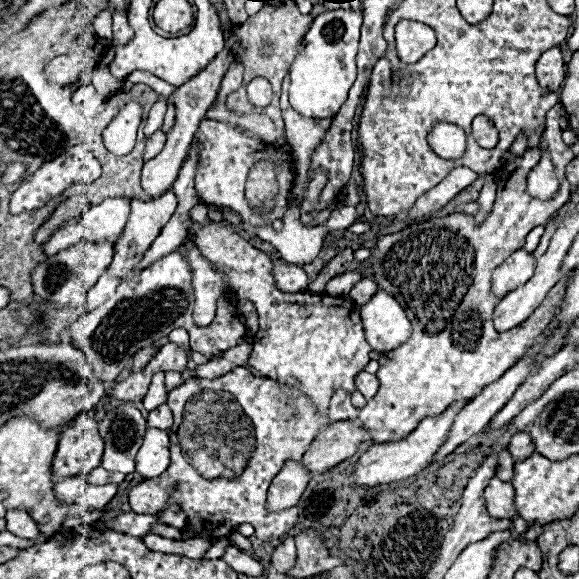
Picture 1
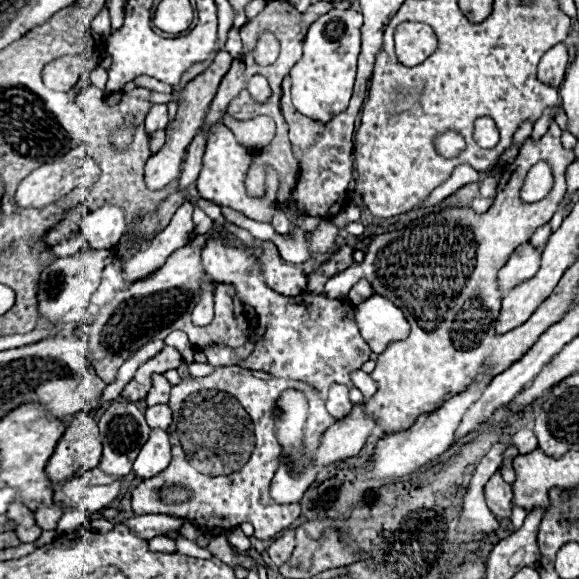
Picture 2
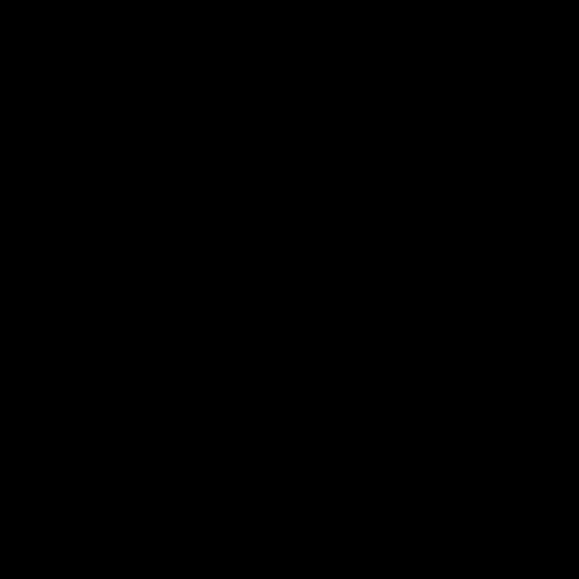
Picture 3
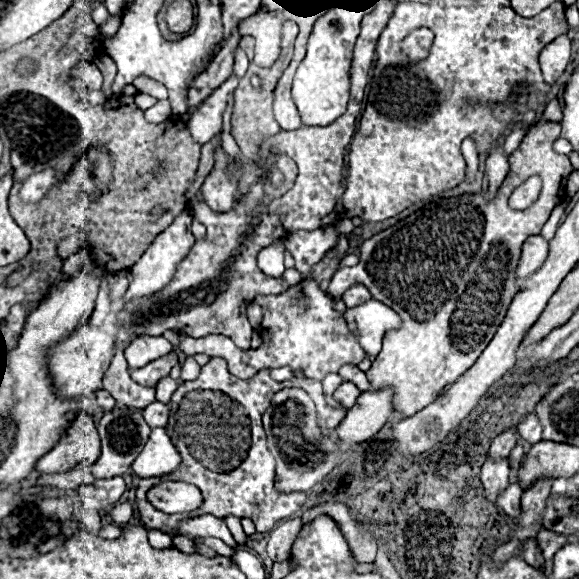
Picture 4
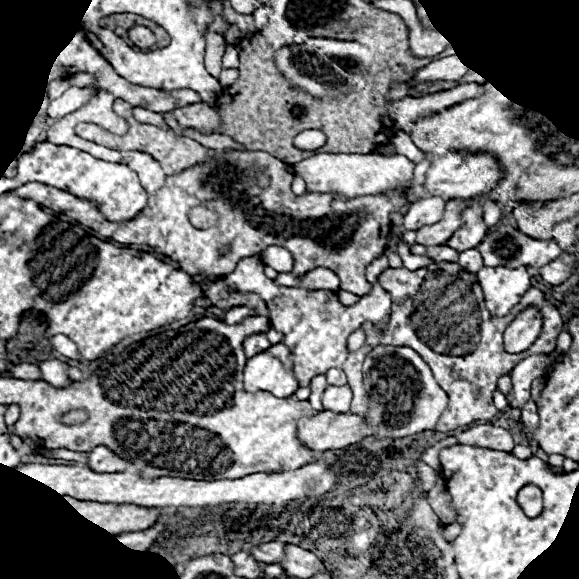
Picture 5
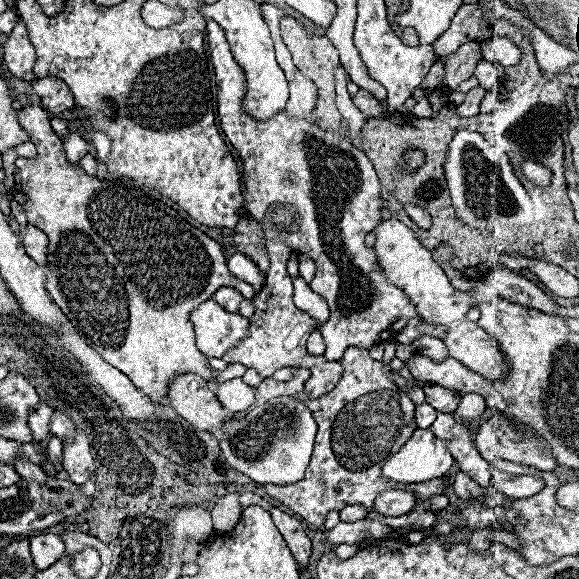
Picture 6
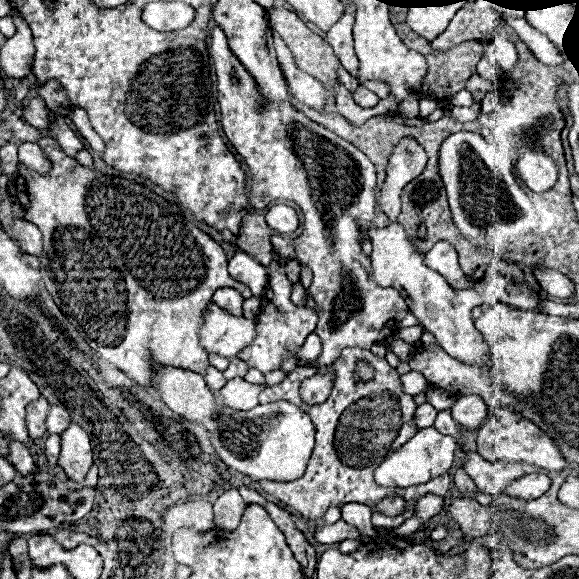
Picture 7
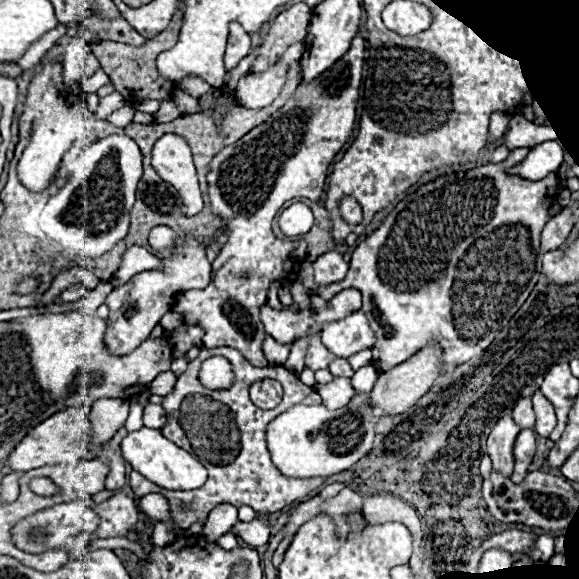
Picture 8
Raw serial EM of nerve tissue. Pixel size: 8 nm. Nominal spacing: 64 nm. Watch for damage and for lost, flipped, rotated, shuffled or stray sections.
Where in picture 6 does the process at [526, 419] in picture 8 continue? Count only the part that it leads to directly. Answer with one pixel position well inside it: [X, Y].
[60, 426]

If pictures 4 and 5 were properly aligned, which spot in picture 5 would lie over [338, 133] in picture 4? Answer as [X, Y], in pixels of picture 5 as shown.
[135, 232]

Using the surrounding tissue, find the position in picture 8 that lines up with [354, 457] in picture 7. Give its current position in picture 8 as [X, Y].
[224, 457]

